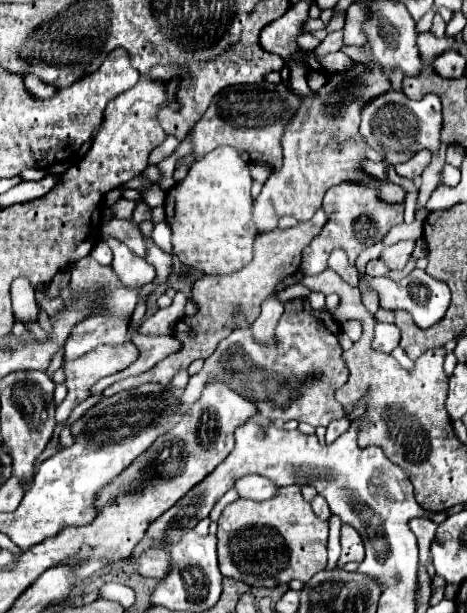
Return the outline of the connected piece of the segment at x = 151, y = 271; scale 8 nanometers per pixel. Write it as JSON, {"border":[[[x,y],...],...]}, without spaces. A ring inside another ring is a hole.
{"border":[[[107,238],[105,240],[113,250],[111,268],[119,276],[123,284],[149,284],[155,278],[155,268],[141,256],[133,254],[121,240]]]}

